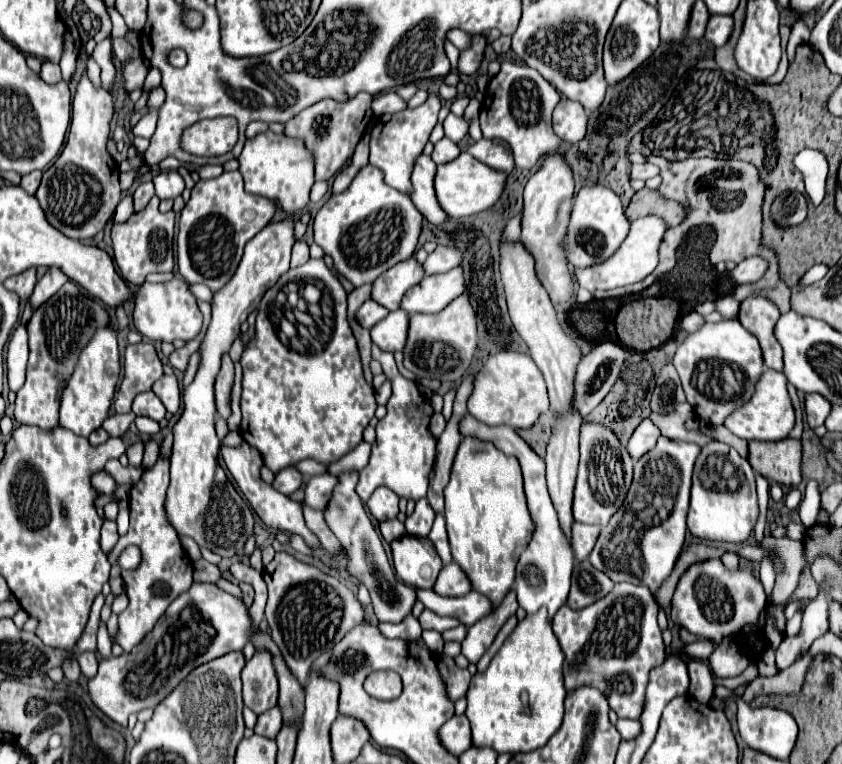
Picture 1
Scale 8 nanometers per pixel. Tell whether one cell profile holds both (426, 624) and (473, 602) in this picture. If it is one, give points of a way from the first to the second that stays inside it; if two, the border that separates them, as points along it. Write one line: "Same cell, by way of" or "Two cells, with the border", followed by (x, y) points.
Two cells, with the border (425, 609), (431, 610), (431, 612), (434, 612), (437, 616), (456, 618), (457, 620), (459, 620), (459, 624)

